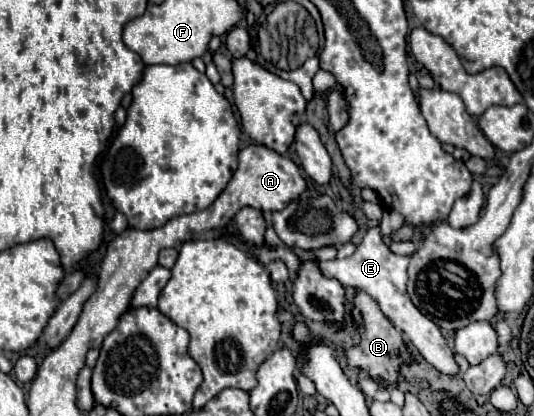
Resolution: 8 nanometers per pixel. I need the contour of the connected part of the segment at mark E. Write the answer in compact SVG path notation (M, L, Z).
M371 227L367 231L367 235L363 237L361 245L357 247L357 251L347 257L347 259L333 259L333 261L319 261L321 265L321 271L323 275L327 277L335 277L339 279L341 285L347 285L347 287L355 287L355 289L363 289L367 291L381 307L381 311L393 321L393 325L397 329L401 329L409 339L411 343L417 347L417 351L425 357L427 363L431 363L441 375L461 375L459 371L459 365L457 361L453 359L453 353L451 349L447 347L443 335L441 335L441 329L429 321L409 299L407 295L408 274L407 269L409 266L409 257L401 257L401 255L395 255L389 251L389 247L383 243L383 237L381 237L381 229L379 227Z

